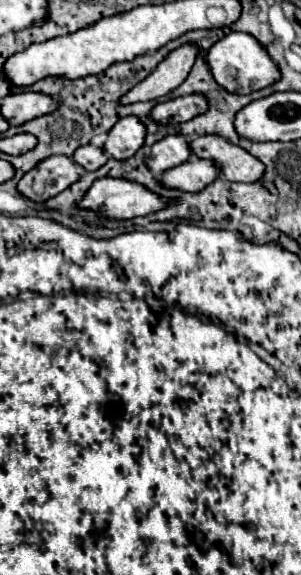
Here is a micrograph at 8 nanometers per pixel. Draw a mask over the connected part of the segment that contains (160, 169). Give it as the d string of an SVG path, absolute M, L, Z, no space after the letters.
M168 135L152 145L150 155L144 159L154 175L160 175L176 165L182 165L190 157L188 141L182 135Z

